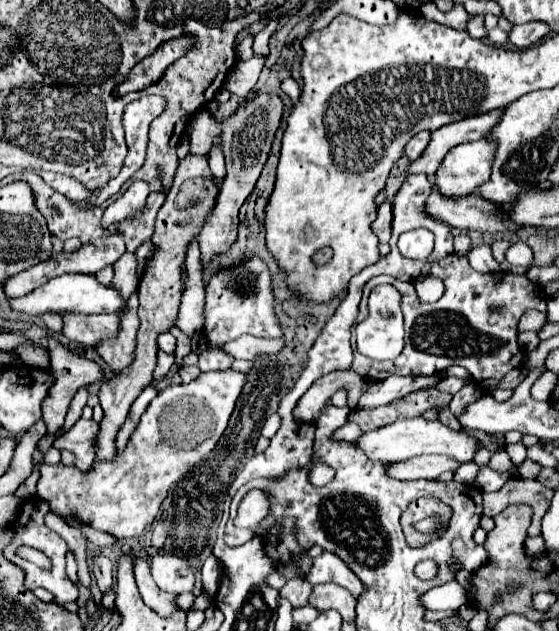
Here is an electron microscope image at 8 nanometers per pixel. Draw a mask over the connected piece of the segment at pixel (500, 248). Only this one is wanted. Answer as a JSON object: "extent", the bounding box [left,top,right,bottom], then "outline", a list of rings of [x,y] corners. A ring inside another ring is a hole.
{"extent":[492,239,512,263],"outline":[[[504,239],[492,243],[492,253],[494,253],[494,259],[498,263],[504,263],[506,261],[506,251],[508,251],[510,245],[512,245],[512,241],[504,241]]]}

